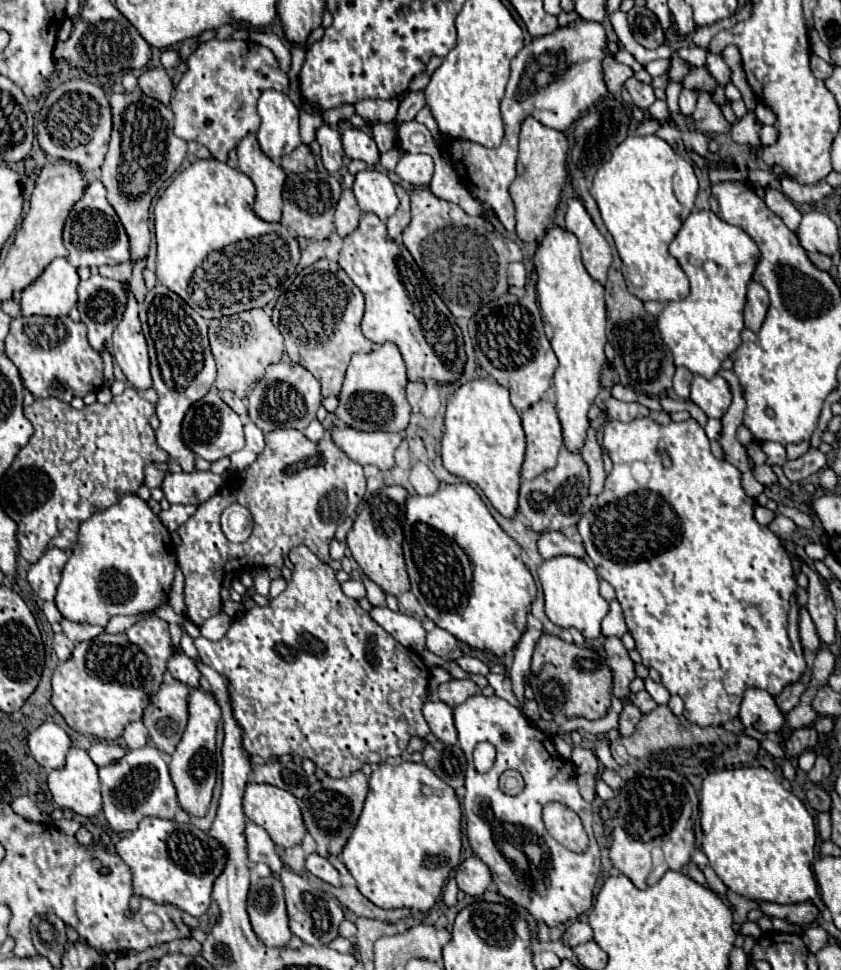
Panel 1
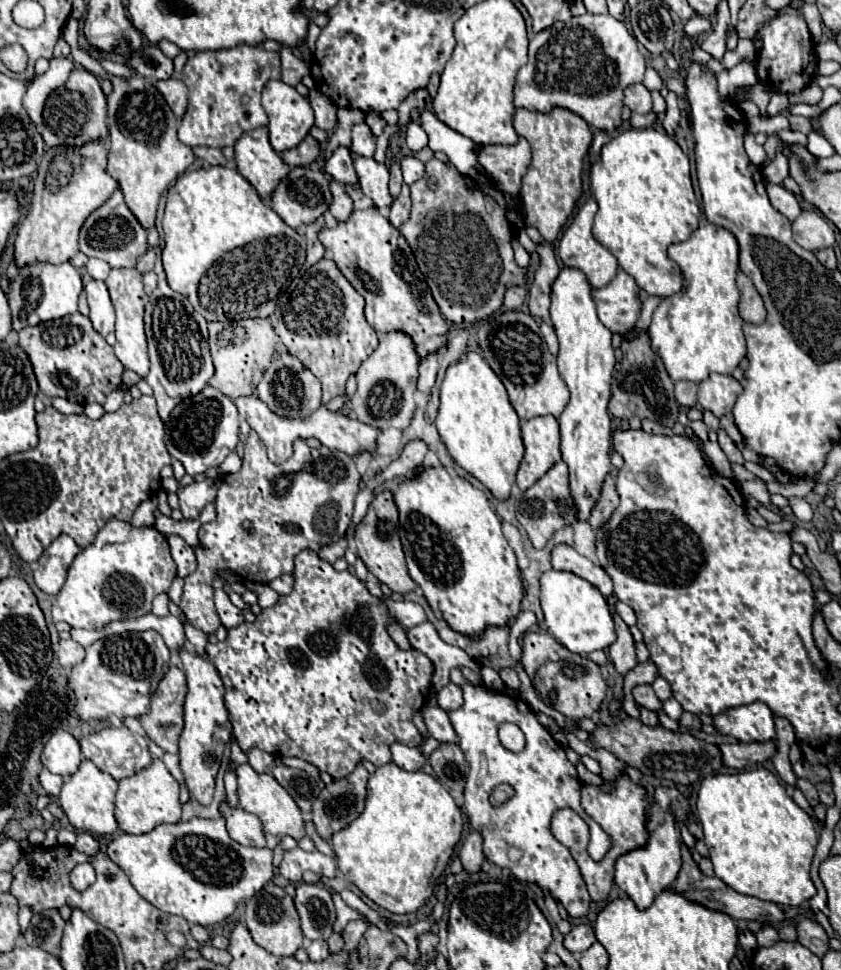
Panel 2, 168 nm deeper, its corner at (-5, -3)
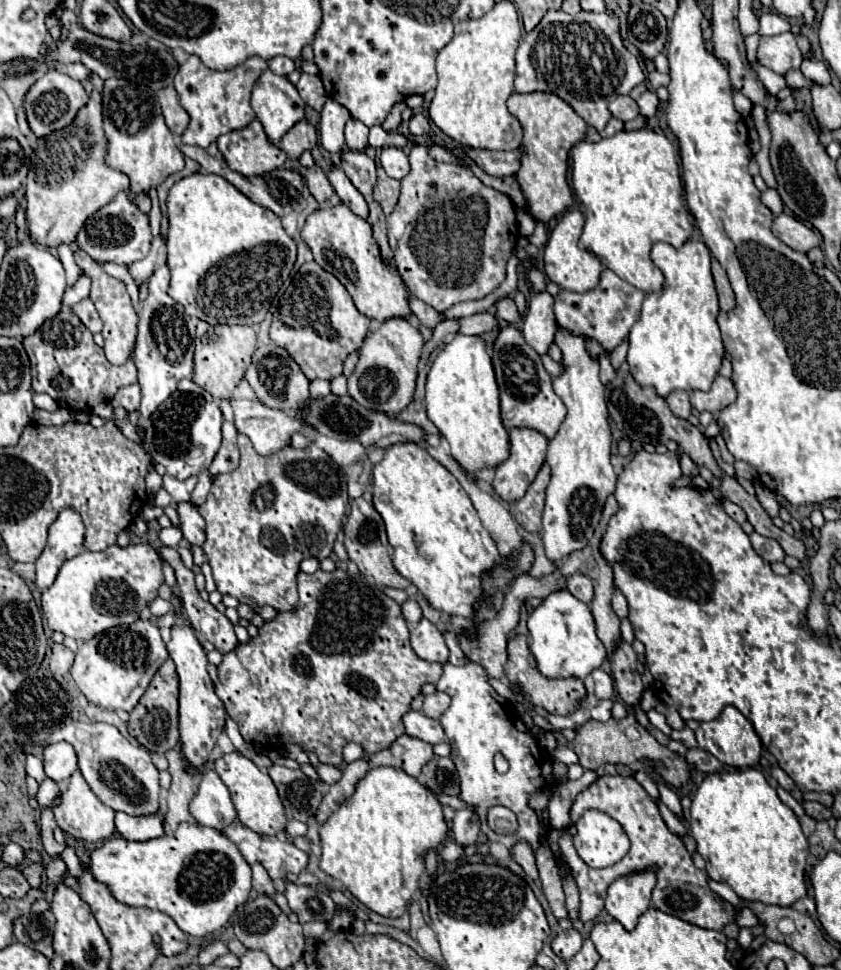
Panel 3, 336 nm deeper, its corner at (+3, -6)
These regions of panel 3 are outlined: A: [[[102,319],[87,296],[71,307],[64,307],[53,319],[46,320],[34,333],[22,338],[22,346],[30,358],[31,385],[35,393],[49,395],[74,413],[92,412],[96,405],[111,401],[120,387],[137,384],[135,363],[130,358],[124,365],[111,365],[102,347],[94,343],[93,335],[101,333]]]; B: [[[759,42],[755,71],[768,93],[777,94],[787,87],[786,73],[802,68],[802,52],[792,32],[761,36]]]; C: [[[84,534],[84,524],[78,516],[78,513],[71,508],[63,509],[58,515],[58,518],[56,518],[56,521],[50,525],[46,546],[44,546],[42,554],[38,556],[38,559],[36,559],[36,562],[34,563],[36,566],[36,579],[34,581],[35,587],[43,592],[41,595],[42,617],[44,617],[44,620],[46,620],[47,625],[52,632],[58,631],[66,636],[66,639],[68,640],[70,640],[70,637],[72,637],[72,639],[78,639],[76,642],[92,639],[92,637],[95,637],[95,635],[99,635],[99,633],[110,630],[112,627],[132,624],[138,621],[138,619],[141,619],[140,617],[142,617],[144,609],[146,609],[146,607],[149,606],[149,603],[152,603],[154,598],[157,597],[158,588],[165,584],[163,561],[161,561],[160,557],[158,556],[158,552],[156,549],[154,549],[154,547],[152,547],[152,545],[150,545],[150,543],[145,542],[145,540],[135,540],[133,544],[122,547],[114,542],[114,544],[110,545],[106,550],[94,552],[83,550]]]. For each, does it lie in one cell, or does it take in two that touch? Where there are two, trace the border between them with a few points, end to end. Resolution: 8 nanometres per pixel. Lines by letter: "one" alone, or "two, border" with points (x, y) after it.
A: two, border (70, 307), (80, 321), (92, 335)
B: two, border (757, 64), (766, 66), (784, 76)
C: two, border (83, 550), (69, 558), (59, 568), (55, 579), (43, 592)

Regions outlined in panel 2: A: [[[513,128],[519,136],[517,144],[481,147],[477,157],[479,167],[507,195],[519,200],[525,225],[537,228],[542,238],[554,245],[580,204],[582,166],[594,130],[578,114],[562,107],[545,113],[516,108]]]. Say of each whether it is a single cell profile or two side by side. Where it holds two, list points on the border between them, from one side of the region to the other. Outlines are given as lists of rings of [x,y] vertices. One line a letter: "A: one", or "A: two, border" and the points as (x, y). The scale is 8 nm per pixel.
A: two, border (519, 137), (522, 136), (530, 146), (530, 161), (520, 180), (518, 198)

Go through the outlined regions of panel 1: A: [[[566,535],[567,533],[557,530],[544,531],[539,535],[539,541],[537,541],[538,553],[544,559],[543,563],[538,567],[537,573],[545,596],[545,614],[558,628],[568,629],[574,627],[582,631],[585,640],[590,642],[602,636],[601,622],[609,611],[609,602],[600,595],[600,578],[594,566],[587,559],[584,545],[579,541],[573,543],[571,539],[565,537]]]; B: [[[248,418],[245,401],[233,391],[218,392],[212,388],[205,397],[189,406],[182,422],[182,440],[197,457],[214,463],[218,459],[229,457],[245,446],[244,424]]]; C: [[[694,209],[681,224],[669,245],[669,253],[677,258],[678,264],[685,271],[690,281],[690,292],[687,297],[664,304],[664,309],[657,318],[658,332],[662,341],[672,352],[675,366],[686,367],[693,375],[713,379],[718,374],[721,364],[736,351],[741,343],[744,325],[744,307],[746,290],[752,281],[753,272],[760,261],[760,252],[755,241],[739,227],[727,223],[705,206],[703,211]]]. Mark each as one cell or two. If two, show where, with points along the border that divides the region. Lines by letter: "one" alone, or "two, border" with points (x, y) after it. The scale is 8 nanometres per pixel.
A: two, border (586, 559), (571, 554), (559, 554), (544, 560)
B: two, border (220, 392), (220, 397), (244, 421)
C: one

